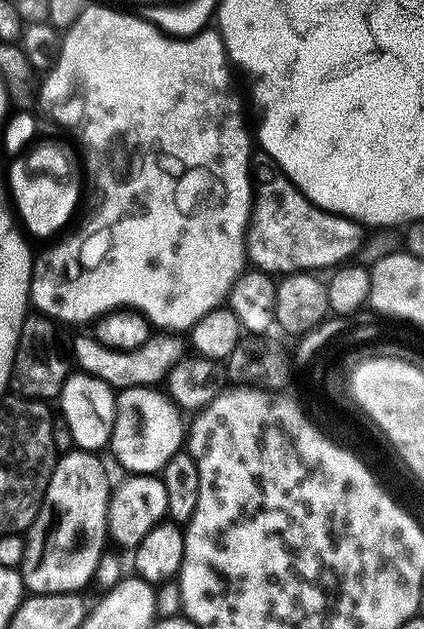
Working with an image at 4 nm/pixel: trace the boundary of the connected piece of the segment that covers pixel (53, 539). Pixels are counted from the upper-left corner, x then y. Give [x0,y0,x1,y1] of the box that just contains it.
[22,450,113,593]

